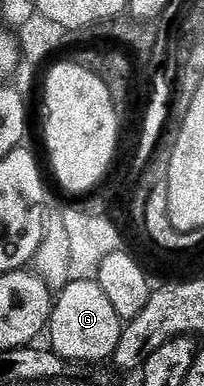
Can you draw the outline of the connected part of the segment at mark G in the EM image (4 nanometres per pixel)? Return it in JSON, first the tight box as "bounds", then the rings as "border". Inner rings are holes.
{"bounds":[48,279,124,364],"border":[[[97,279],[93,280],[70,280],[57,293],[54,308],[50,311],[50,322],[48,325],[48,347],[64,361],[78,364],[98,364],[101,360],[109,361],[114,355],[116,346],[120,346],[120,334],[124,327],[124,321],[116,314],[112,301],[100,290]]]}

